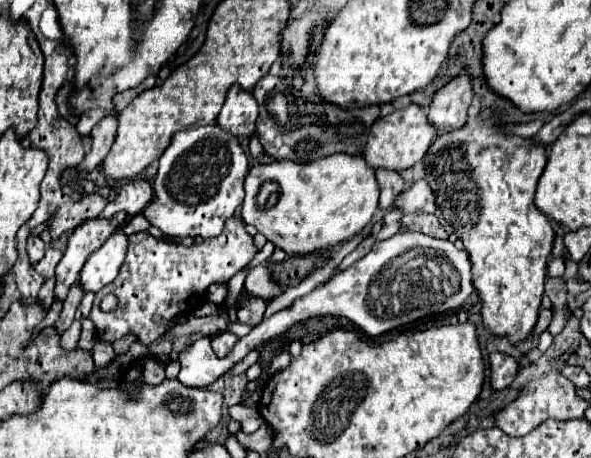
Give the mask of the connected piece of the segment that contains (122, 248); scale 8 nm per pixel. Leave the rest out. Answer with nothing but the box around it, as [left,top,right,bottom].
[80,232,128,292]

